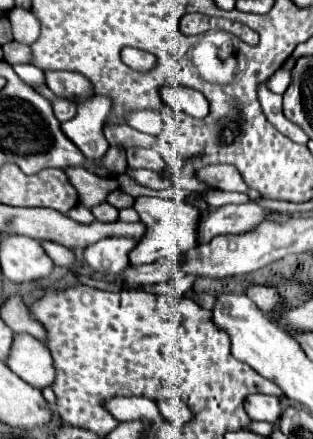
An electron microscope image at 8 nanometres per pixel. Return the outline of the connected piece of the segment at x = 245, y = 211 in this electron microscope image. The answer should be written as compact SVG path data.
M226 204L220 208L208 210L198 222L198 236L200 242L210 242L214 236L220 234L242 234L256 224L260 224L270 210L260 208L258 204Z

